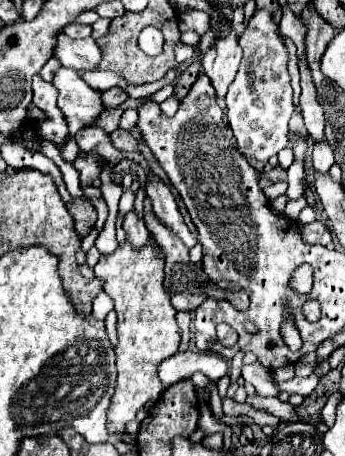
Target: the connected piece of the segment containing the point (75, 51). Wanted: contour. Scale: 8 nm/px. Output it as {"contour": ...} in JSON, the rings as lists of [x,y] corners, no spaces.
{"contour":[[[61,33],[57,37],[55,57],[61,61],[63,67],[69,67],[75,71],[93,71],[99,67],[101,49],[93,37],[71,39]]]}

